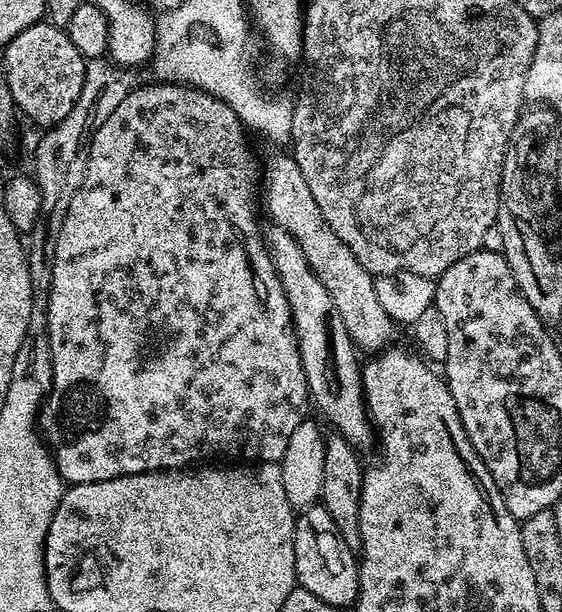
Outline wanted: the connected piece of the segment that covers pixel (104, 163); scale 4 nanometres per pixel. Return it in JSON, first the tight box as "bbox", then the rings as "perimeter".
{"bbox":[37,83,311,485],"perimeter":[[[152,83],[153,85],[141,85],[133,89],[129,94],[118,100],[115,111],[107,115],[94,128],[89,141],[89,158],[87,159],[87,171],[83,175],[83,184],[79,191],[75,191],[75,199],[71,199],[71,207],[67,207],[67,219],[63,219],[63,231],[59,231],[59,243],[55,243],[55,263],[51,271],[51,287],[49,288],[49,302],[47,303],[47,335],[49,336],[49,350],[51,351],[51,367],[53,378],[49,393],[41,403],[37,415],[37,427],[42,441],[53,455],[53,462],[57,464],[57,473],[62,482],[69,485],[82,485],[83,483],[95,483],[106,481],[116,477],[126,477],[132,473],[155,473],[162,469],[183,469],[194,463],[201,463],[204,457],[226,457],[229,463],[260,463],[263,461],[276,461],[283,459],[287,451],[287,439],[291,439],[295,427],[299,427],[301,421],[306,420],[305,408],[310,408],[311,398],[309,388],[303,375],[303,363],[299,359],[297,336],[293,333],[291,324],[291,311],[287,303],[285,292],[273,261],[269,257],[269,251],[265,247],[262,226],[257,226],[257,209],[259,213],[259,157],[253,154],[249,141],[241,137],[247,133],[236,111],[227,103],[223,103],[217,97],[196,89],[192,85],[184,83]]]}

